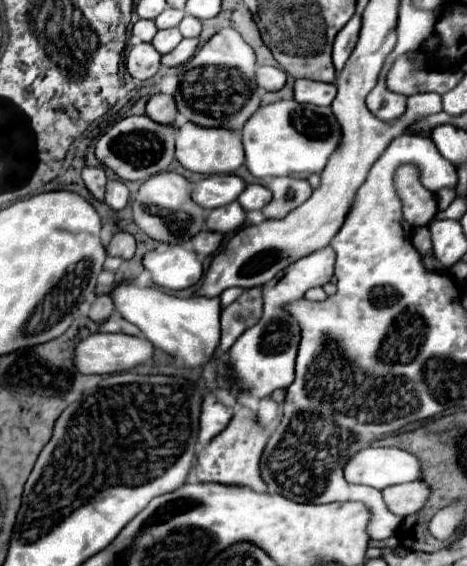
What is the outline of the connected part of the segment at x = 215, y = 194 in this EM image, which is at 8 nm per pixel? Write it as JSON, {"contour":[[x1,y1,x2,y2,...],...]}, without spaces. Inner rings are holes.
{"contour":[[215,174,197,184,193,184,193,200,205,210,221,208,237,200,237,196,247,188,247,182,235,174]]}

